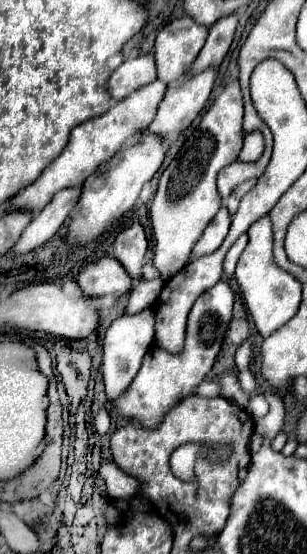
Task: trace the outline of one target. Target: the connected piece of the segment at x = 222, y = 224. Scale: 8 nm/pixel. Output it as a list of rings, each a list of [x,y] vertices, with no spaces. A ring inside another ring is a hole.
[[[222,206],[220,212],[212,218],[212,224],[208,224],[208,228],[204,230],[202,238],[196,242],[190,258],[198,258],[198,256],[212,254],[212,252],[222,244],[222,240],[226,238],[228,228],[230,228],[230,214],[228,214],[228,210]]]

